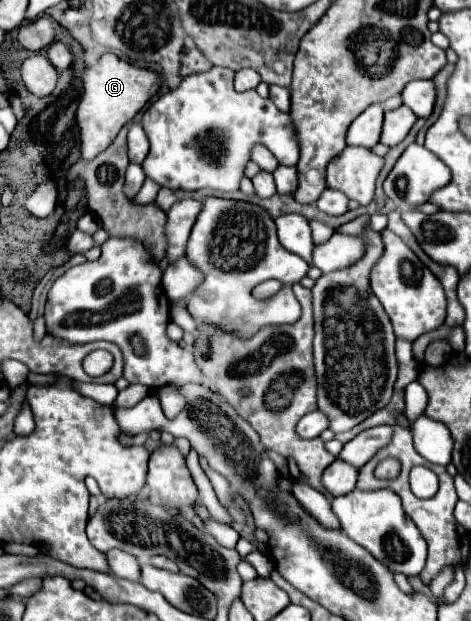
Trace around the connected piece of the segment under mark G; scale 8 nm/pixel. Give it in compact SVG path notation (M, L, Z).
M105 53L95 65L87 67L83 73L83 99L75 111L75 121L81 135L81 159L91 161L99 153L103 153L119 129L131 121L145 103L157 93L161 77L149 69L133 67L113 53Z

